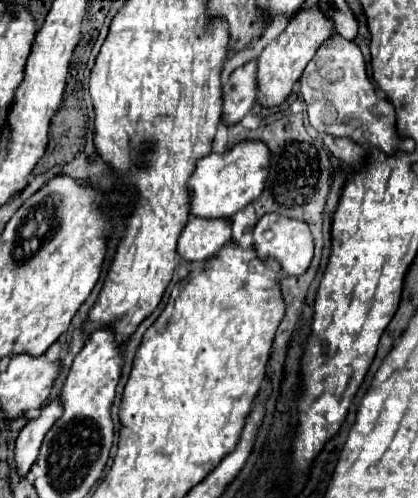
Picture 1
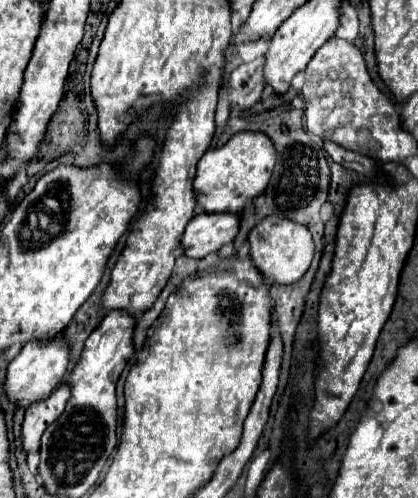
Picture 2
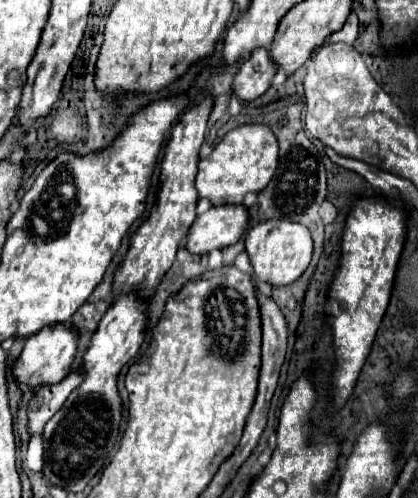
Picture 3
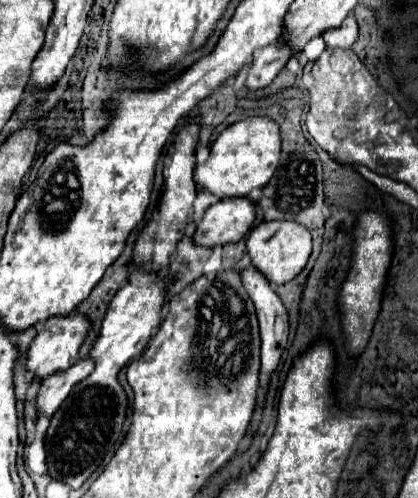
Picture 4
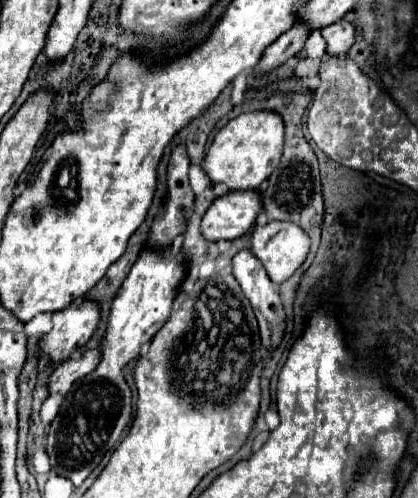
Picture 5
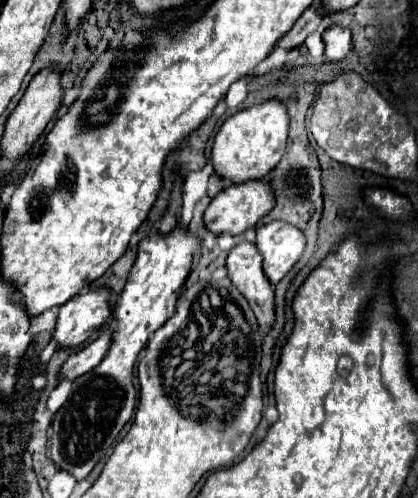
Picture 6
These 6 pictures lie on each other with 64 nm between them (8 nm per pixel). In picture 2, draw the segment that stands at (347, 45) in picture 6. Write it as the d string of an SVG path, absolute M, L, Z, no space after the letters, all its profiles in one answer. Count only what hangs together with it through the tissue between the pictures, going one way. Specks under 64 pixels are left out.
M344 2L344 10L340 16L340 28L336 32L336 38L342 38L346 42L354 42L356 36L358 36L358 14L348 2Z

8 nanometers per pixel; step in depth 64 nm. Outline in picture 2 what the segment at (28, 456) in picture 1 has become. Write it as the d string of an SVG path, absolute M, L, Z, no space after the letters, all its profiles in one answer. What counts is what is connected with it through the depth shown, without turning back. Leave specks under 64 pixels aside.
M64 382L48 398L30 404L26 408L26 418L22 426L22 446L26 452L40 448L42 432L62 414L66 402L68 402L68 384Z

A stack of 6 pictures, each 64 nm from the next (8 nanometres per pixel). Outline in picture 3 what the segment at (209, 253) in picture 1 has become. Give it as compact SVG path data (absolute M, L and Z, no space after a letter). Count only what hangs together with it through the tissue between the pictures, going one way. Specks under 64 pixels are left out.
M240 204L240 208L210 208L206 214L200 214L186 238L186 248L192 254L208 254L214 248L224 248L230 244L236 244L240 240L240 236L248 230L250 224L250 216L244 204Z

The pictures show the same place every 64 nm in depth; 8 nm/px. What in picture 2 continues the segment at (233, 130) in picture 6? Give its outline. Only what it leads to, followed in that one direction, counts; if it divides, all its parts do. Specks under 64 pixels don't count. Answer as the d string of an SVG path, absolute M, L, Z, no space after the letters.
M238 132L238 134L234 134L224 146L208 150L200 158L198 172L194 178L194 192L196 192L198 204L202 204L206 212L224 212L224 210L226 212L240 212L248 198L256 198L260 192L264 192L264 188L268 186L268 180L272 176L274 162L276 162L276 148L274 148L272 140L268 140L268 136L264 136L264 132Z

